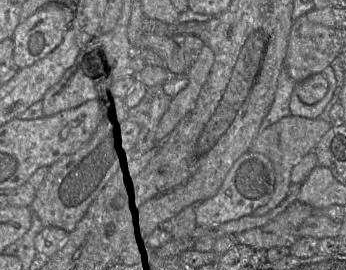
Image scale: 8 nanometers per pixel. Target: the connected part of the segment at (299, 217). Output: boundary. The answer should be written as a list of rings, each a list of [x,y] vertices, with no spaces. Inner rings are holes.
[[[298,200],[264,226],[237,234],[235,243],[247,245],[253,250],[273,247],[290,248],[299,239],[299,229],[314,210]]]

